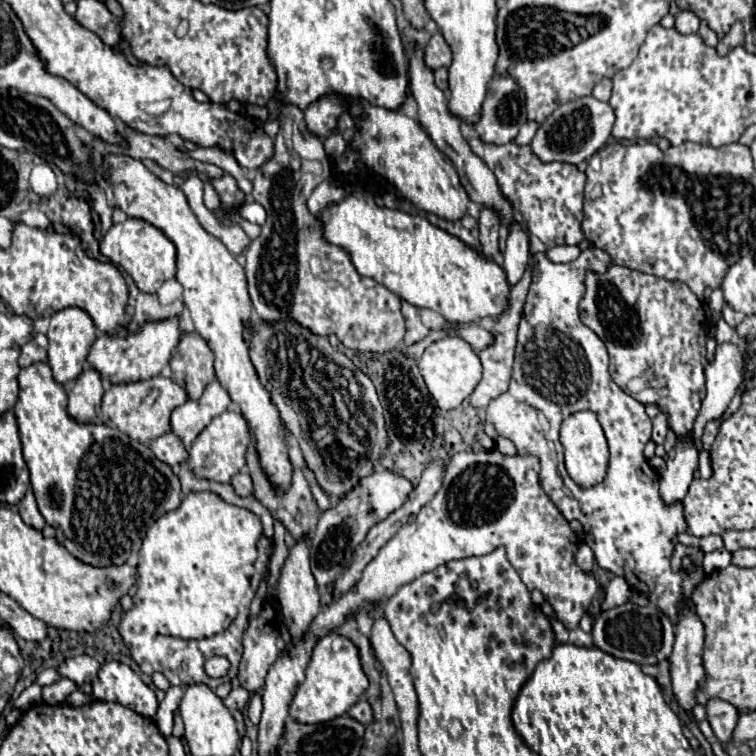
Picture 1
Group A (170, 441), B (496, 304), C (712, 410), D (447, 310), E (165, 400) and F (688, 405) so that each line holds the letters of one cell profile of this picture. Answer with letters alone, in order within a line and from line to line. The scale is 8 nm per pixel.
A
B D
C
E
F

